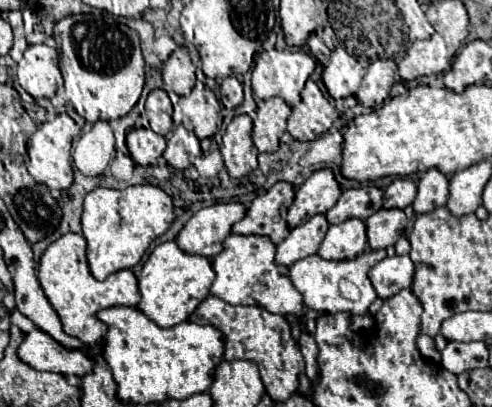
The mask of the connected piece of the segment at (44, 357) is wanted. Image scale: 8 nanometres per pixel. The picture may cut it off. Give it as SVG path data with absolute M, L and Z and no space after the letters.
M32 330L24 336L18 356L22 362L32 366L40 372L56 372L56 374L90 374L90 354L100 352L100 342L94 348L86 348L86 354L82 350L62 350L54 338L50 338L42 330Z

